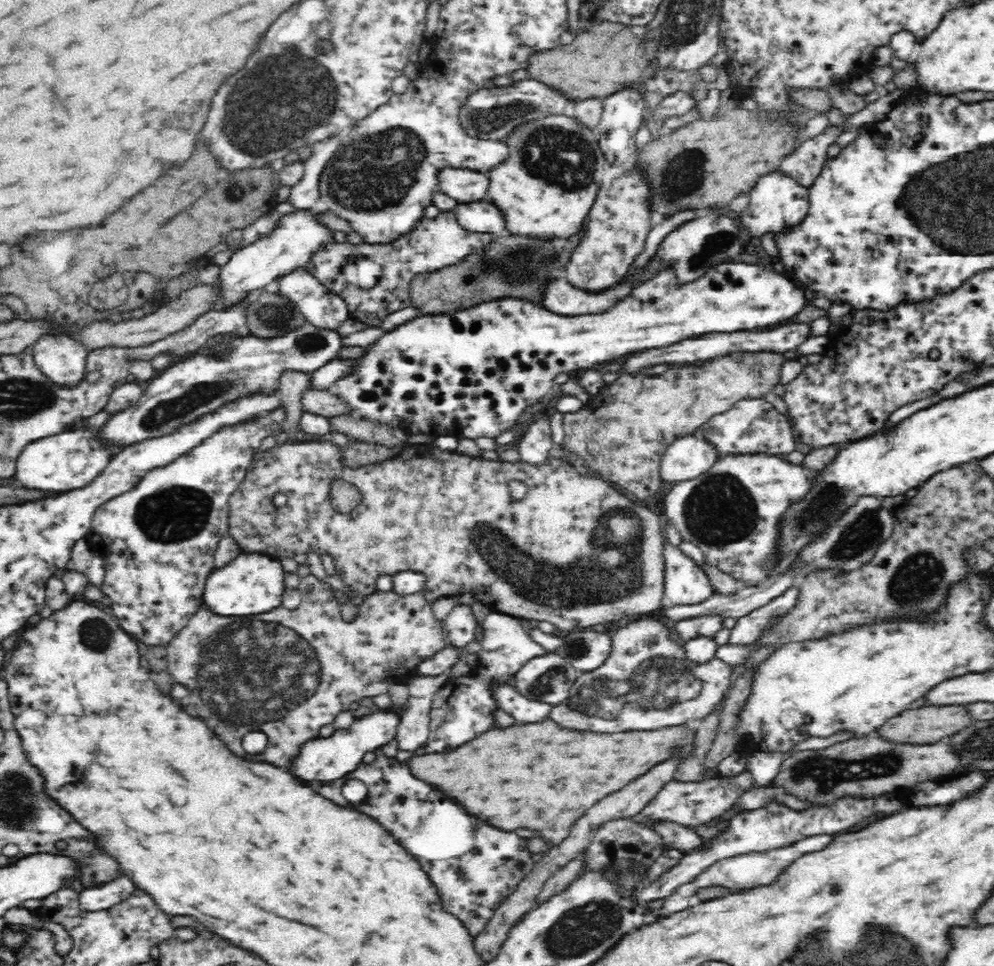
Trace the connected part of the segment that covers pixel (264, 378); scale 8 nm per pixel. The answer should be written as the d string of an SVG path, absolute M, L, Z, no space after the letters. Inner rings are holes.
M308 322L284 335L270 338L242 334L232 338L230 344L224 355L199 351L183 357L184 360L176 359L176 364L170 364L163 373L150 379L138 402L112 415L97 431L95 440L98 440L99 448L110 449L114 456L125 446L172 434L179 426L214 412L237 398L275 395L282 372L296 370L312 374L326 362L337 359L339 351L344 348L340 333Z

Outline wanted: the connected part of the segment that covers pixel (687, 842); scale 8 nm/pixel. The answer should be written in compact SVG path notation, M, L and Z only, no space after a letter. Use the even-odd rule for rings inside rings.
M664 822L662 824L657 824L657 823L646 823L646 824L653 825L655 830L657 830L661 834L661 837L664 839L666 846L669 846L669 848L677 848L679 852L682 852L684 854L686 854L687 852L692 852L692 851L701 849L702 847L705 847L711 841L710 839L704 840L704 838L700 838L700 836L696 834L696 830L694 829L694 827L682 826L674 822Z

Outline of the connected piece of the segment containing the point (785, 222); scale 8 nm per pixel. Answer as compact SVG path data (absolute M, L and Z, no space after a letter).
M772 170L761 176L749 192L749 206L738 218L752 237L761 238L766 233L778 233L783 227L797 226L807 216L808 188L798 184L782 171Z

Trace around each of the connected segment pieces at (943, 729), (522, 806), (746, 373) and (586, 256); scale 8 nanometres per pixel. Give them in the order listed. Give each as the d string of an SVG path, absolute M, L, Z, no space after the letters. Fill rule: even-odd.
M924 706L904 710L876 729L878 737L896 744L930 744L944 736L952 736L972 722L964 706L934 708Z
M544 720L544 722L538 722L538 724L522 724L522 726L510 726L510 728L496 728L496 730L488 730L484 734L480 734L478 738L458 746L456 750L448 750L448 752L434 752L434 754L424 754L424 756L411 756L408 758L408 768L412 772L414 778L418 780L424 780L432 786L436 786L440 792L444 792L446 796L450 798L456 798L456 802L460 802L468 814L472 816L478 816L480 820L488 822L490 826L494 828L500 828L500 830L516 830L516 828L530 828L530 830L538 830L542 836L544 836L551 844L560 844L568 834L575 822L578 822L580 816L590 808L594 806L598 800L602 800L604 796L608 796L610 792L616 792L620 788L624 788L628 782L632 782L634 778L638 778L638 774L646 774L648 768L652 768L656 762L662 762L666 758L672 756L672 750L682 744L684 746L684 752L682 756L688 756L691 752L695 736L695 731L692 729L686 729L684 725L671 726L666 730L642 730L642 732L622 732L622 734L598 734L598 732L576 732L576 730L564 730L560 726L554 726L554 722L550 720Z
M732 351L719 358L702 361L700 366L668 368L658 375L632 375L622 373L613 383L592 396L588 404L578 412L563 414L564 438L562 448L570 455L586 460L592 470L598 470L604 478L616 482L638 498L650 498L659 492L663 478L661 460L670 443L682 435L690 435L708 422L715 414L733 407L742 398L760 398L779 384L780 370L785 362L782 353Z
M625 172L605 189L599 189L589 213L590 222L580 243L565 266L567 282L574 288L599 293L612 289L625 278L631 264L645 250L651 231L651 209L647 206L650 187L646 179L635 172Z

